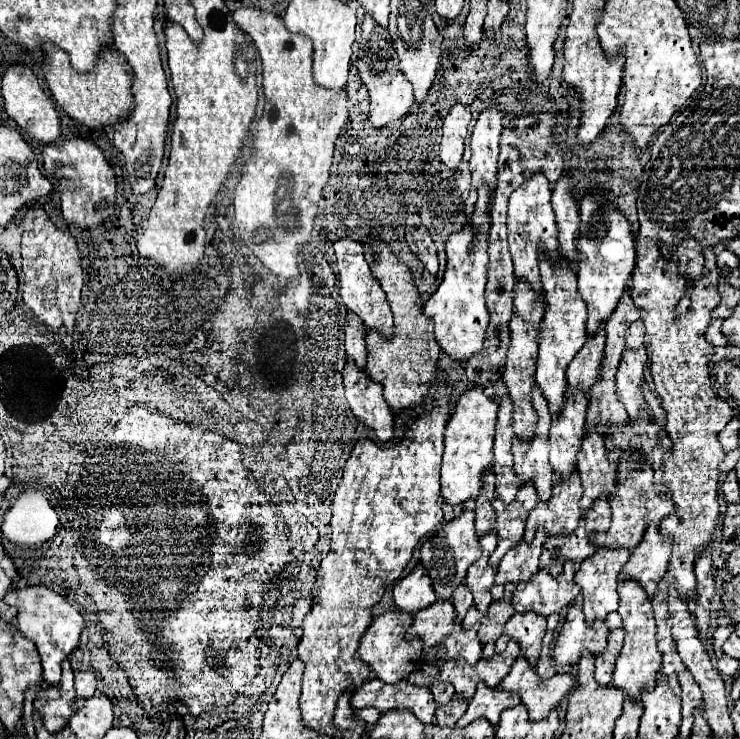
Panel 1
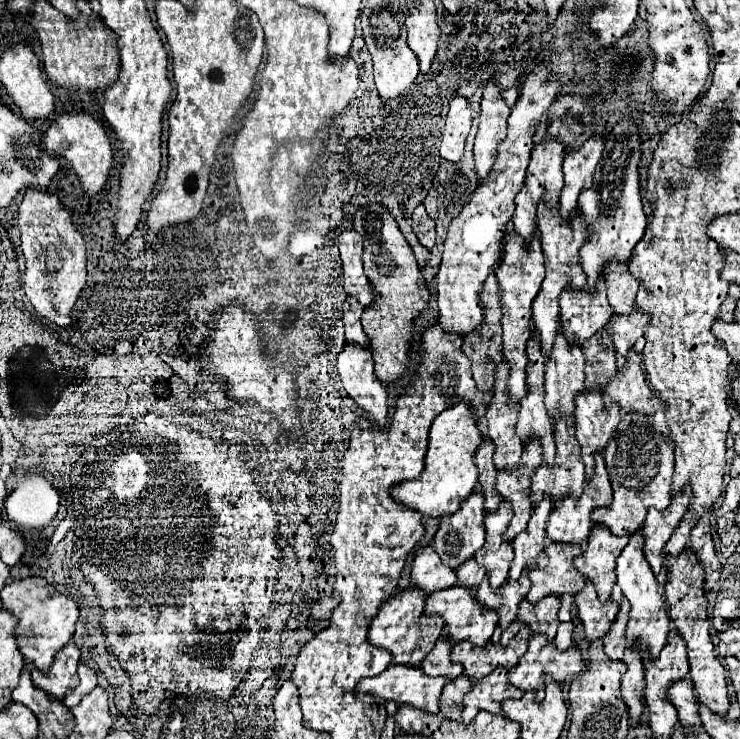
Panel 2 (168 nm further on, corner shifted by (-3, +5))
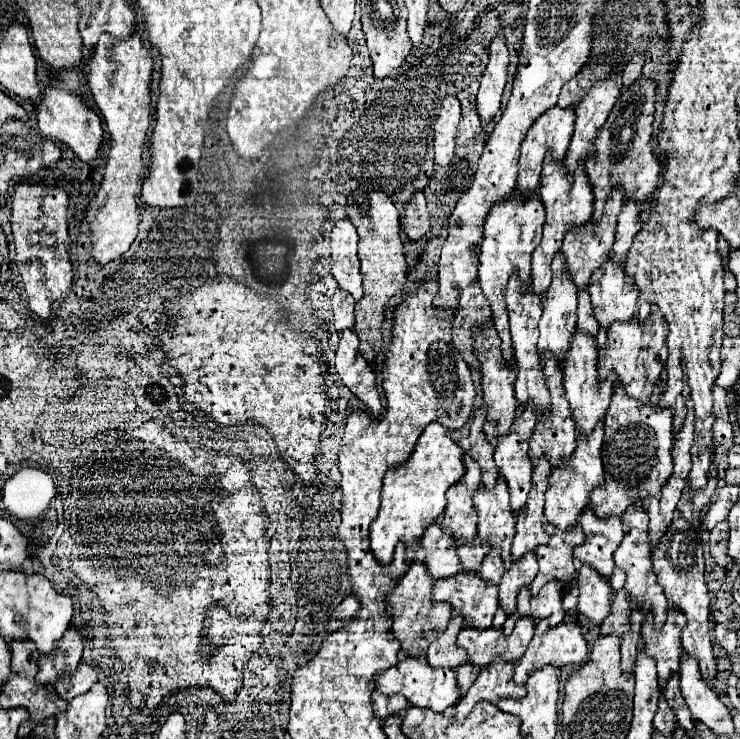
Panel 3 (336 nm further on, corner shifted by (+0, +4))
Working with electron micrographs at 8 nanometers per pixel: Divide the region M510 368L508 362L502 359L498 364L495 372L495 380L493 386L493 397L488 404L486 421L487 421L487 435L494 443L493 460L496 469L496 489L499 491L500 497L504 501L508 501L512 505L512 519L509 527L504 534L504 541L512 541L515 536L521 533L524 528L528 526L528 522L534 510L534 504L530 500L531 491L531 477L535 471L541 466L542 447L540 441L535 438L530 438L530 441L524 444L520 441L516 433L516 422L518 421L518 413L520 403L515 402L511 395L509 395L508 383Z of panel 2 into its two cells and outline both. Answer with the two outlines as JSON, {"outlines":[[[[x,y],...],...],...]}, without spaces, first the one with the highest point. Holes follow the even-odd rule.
{"outlines":[[[[502,359],[494,374],[493,397],[488,404],[485,418],[488,424],[487,435],[494,443],[495,467],[503,471],[510,471],[517,466],[524,446],[516,433],[520,403],[509,395],[509,374],[508,362]]],[[[530,438],[523,446],[521,459],[512,470],[498,470],[496,489],[504,501],[512,505],[512,519],[504,534],[504,541],[512,541],[528,526],[534,510],[530,500],[531,477],[543,461],[540,441]]]]}

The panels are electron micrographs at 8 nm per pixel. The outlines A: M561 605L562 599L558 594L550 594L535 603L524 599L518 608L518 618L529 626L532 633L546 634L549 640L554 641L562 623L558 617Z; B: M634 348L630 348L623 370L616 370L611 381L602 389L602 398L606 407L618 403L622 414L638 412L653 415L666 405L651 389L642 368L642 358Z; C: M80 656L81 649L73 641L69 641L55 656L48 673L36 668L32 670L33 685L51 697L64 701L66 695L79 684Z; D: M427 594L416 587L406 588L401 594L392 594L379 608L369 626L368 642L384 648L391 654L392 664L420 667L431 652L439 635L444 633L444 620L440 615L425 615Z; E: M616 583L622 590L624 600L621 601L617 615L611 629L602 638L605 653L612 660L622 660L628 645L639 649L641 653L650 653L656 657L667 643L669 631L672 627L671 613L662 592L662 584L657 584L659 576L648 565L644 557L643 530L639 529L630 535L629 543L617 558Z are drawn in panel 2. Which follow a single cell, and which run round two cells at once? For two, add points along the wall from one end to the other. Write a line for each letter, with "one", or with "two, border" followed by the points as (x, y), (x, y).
A: one
B: one
C: one
D: one
E: two, border (624, 599), (629, 603), (625, 629), (625, 640), (628, 644)

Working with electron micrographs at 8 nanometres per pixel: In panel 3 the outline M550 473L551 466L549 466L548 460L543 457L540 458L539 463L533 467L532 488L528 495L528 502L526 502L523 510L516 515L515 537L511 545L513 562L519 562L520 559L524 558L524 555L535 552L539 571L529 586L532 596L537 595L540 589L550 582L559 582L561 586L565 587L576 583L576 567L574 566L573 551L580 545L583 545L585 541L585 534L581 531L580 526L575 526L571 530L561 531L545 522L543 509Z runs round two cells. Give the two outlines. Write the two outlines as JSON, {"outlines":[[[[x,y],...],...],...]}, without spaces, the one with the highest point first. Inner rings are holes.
{"outlines":[[[[540,458],[539,463],[533,467],[532,488],[528,502],[516,515],[515,537],[511,545],[513,562],[519,562],[524,555],[535,552],[536,548],[547,545],[549,541],[549,533],[545,531],[543,509],[550,473],[551,466],[548,460]]],[[[545,522],[545,531],[549,533],[547,545],[535,550],[539,571],[529,586],[532,596],[537,595],[550,582],[559,582],[565,587],[576,583],[573,551],[585,541],[585,534],[580,526],[561,531]]]]}

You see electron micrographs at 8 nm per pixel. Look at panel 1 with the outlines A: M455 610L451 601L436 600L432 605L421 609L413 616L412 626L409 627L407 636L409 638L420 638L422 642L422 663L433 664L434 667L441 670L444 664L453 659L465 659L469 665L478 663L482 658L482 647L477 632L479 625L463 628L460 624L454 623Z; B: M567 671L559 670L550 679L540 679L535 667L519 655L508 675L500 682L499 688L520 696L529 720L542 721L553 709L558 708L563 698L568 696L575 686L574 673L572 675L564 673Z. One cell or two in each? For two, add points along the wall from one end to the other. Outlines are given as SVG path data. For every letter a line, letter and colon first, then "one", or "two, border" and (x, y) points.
A: one
B: one

